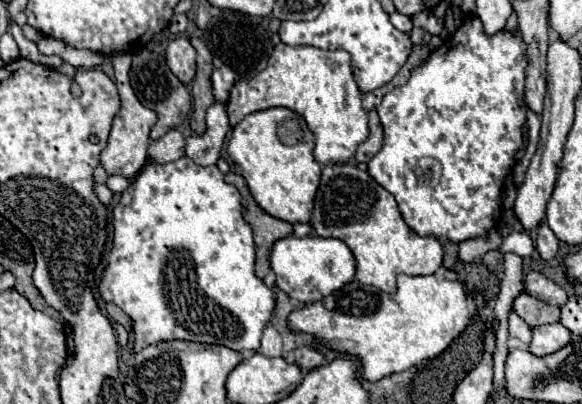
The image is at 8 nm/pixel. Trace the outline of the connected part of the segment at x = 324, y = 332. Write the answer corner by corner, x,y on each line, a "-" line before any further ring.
435,274
429,276
397,276
397,292
385,294
375,286
365,286
359,282
351,282
341,290
333,292
331,296
307,304
289,314
289,328
295,332
307,332
317,336
323,344
337,352
347,352
357,356
363,364
363,376
369,382
377,382
389,374
403,372
423,360
431,360
439,356
465,328
471,324
471,306
465,286
459,280
445,280
437,278

